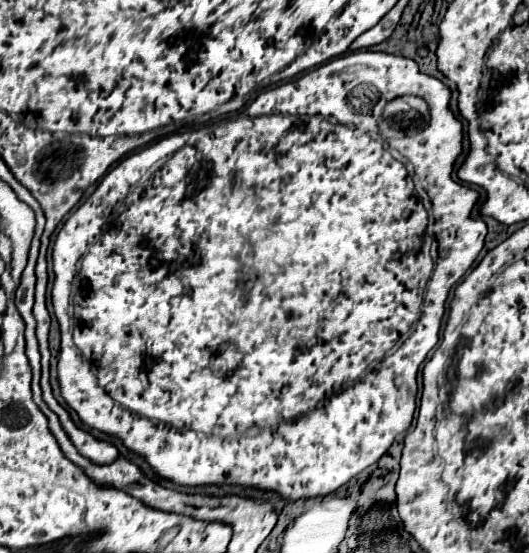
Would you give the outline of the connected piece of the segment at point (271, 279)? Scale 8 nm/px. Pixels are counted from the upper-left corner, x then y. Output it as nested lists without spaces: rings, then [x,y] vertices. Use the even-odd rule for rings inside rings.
[[[373,51],[347,53],[345,57],[331,59],[329,63],[307,71],[303,77],[285,81],[275,89],[261,93],[245,108],[245,117],[229,119],[213,127],[209,135],[203,135],[197,141],[189,141],[191,133],[174,133],[129,155],[115,169],[111,169],[93,191],[93,195],[65,221],[53,245],[55,285],[52,288],[52,304],[59,317],[61,336],[57,365],[59,385],[63,399],[69,403],[71,409],[77,411],[79,419],[93,429],[123,439],[123,443],[131,451],[147,459],[147,463],[155,469],[159,477],[167,477],[179,485],[239,483],[265,491],[275,491],[283,499],[301,499],[329,495],[351,477],[373,465],[389,449],[395,438],[409,429],[413,421],[411,393],[417,393],[419,365],[439,341],[439,327],[445,315],[445,301],[451,287],[473,265],[479,251],[483,249],[483,239],[487,235],[487,225],[481,219],[471,219],[473,205],[479,197],[477,191],[451,181],[453,161],[461,153],[463,135],[461,123],[449,109],[449,99],[449,89],[439,79],[423,75],[413,59]],[[399,95],[419,95],[427,101],[427,105],[431,105],[429,129],[423,129],[417,135],[403,137],[401,141],[387,141],[405,159],[409,159],[423,183],[423,189],[431,199],[432,220],[428,225],[427,211],[413,189],[413,181],[407,175],[407,169],[397,159],[393,159],[389,151],[383,149],[379,129],[373,135],[355,127],[377,125],[377,119],[383,113],[385,105]],[[425,227],[426,234],[431,236],[437,245],[437,252],[431,252],[435,262],[433,275],[431,257],[419,257],[425,243]],[[409,331],[411,337],[401,343],[401,339],[409,335]],[[397,343],[401,343],[399,353],[389,355],[389,351],[397,347]]]

